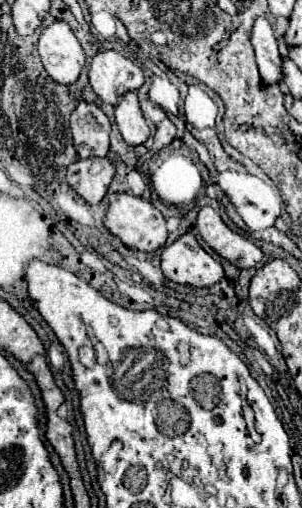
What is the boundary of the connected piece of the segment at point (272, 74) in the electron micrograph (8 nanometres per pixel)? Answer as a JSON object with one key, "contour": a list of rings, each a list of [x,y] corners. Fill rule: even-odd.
{"contour":[[[257,18],[251,30],[251,44],[255,48],[257,66],[261,78],[267,84],[275,84],[281,80],[281,56],[277,50],[277,40],[273,36],[273,28],[265,18]]]}

